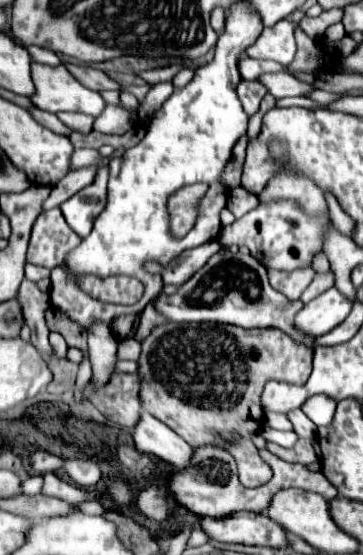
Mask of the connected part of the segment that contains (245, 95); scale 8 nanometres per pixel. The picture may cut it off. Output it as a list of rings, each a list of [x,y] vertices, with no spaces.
[[[240,81],[236,87],[236,93],[242,101],[242,107],[246,109],[246,115],[252,117],[260,109],[262,97],[268,93],[268,89],[260,81]]]

